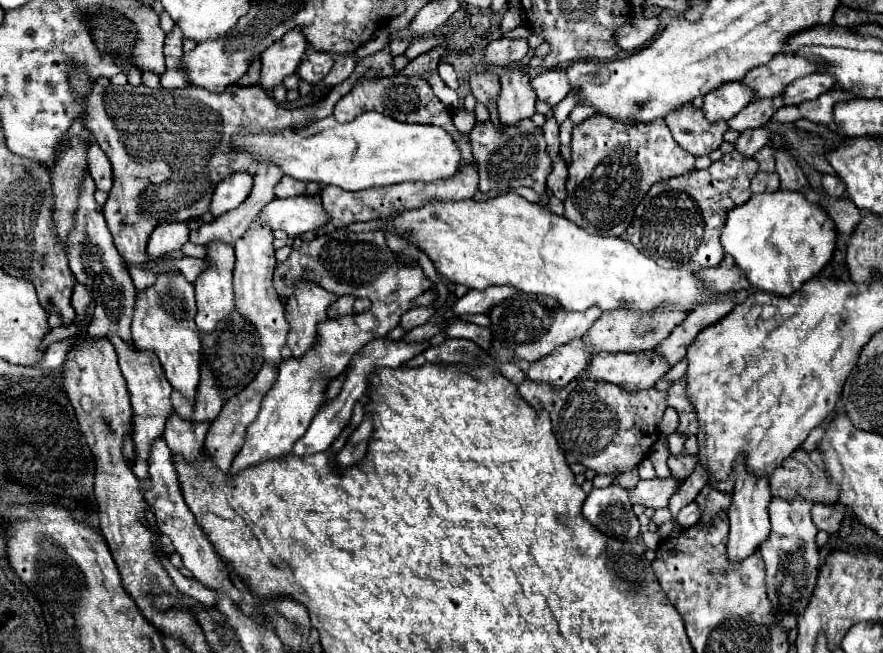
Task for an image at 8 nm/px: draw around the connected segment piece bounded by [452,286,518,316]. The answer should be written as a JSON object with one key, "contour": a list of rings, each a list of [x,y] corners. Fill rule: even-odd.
{"contour":[[[490,286],[486,290],[468,290],[466,296],[456,300],[452,310],[458,316],[462,316],[462,314],[478,314],[478,312],[484,314],[490,308],[494,308],[496,304],[512,298],[514,294],[518,294],[518,290],[512,288],[512,286]]]}

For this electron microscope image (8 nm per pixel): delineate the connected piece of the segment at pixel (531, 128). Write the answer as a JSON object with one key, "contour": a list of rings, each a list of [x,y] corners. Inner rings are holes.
{"contour":[[[530,118],[516,122],[514,126],[498,124],[494,126],[490,120],[476,122],[470,132],[472,140],[472,154],[480,174],[480,192],[506,192],[512,188],[528,186],[536,190],[540,196],[546,192],[546,178],[552,172],[552,160],[546,150],[546,140],[542,128],[536,126]],[[496,132],[498,132],[498,146],[496,146]]]}

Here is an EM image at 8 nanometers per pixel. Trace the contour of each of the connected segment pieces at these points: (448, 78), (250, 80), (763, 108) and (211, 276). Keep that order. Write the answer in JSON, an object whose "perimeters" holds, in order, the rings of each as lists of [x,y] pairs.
{"perimeters":[[[[438,62],[438,74],[440,74],[440,78],[442,78],[452,90],[458,88],[458,78],[456,78],[456,72],[454,72],[454,68],[452,68],[450,64]]],[[[256,56],[256,58],[252,60],[248,72],[240,78],[238,84],[240,84],[240,86],[252,86],[252,84],[258,84],[258,80],[260,80],[260,58]]],[[[782,94],[780,96],[774,96],[774,98],[762,98],[762,100],[756,100],[756,102],[750,102],[744,110],[740,110],[730,122],[728,126],[732,130],[738,130],[738,132],[744,132],[748,128],[760,128],[764,126],[772,114],[784,106],[784,100],[782,100]]],[[[208,242],[206,244],[206,270],[196,278],[196,324],[200,332],[212,332],[216,328],[216,322],[230,318],[234,310],[234,290],[232,290],[232,270],[234,270],[234,248],[226,242]]]]}

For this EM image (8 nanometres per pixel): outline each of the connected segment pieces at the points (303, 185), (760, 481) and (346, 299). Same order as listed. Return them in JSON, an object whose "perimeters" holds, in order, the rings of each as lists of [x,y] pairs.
{"perimeters":[[[[282,176],[282,180],[276,186],[276,196],[278,198],[288,198],[288,196],[300,196],[300,194],[318,194],[320,184],[316,182],[298,182],[292,176]]],[[[740,458],[738,466],[736,466],[736,484],[734,484],[734,494],[732,494],[732,504],[728,508],[728,520],[730,520],[730,536],[728,536],[728,558],[730,560],[742,560],[748,558],[750,554],[754,554],[758,550],[758,546],[768,538],[770,534],[770,518],[768,518],[768,502],[772,498],[770,486],[768,486],[770,478],[756,478],[750,472],[746,472],[744,468],[744,458]]],[[[340,296],[334,304],[330,304],[328,308],[328,316],[344,316],[344,314],[352,314],[352,296]]]]}

